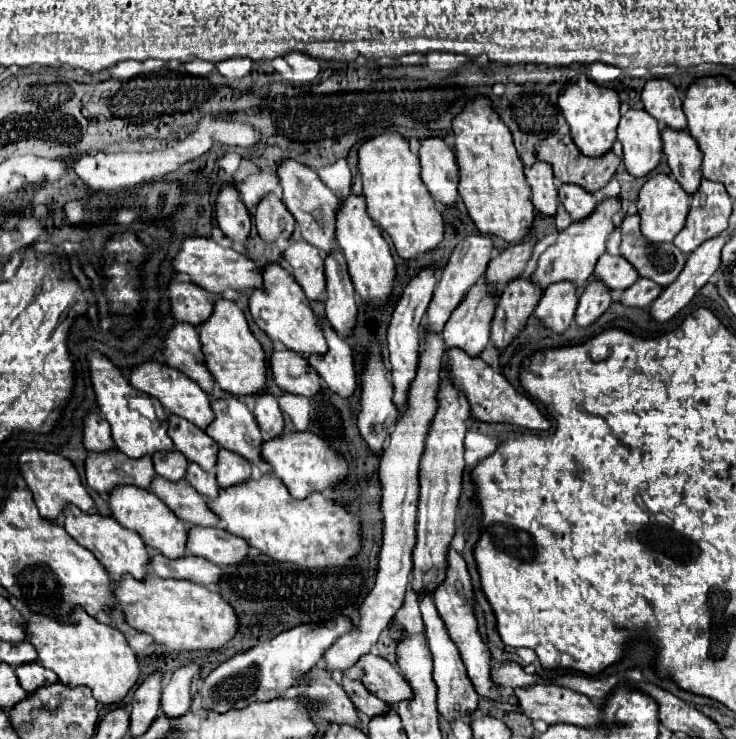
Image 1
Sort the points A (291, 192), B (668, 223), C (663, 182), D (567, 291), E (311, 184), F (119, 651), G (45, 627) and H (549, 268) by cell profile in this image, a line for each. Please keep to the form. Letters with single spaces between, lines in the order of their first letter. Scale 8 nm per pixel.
A E
B C
D
F G
H

